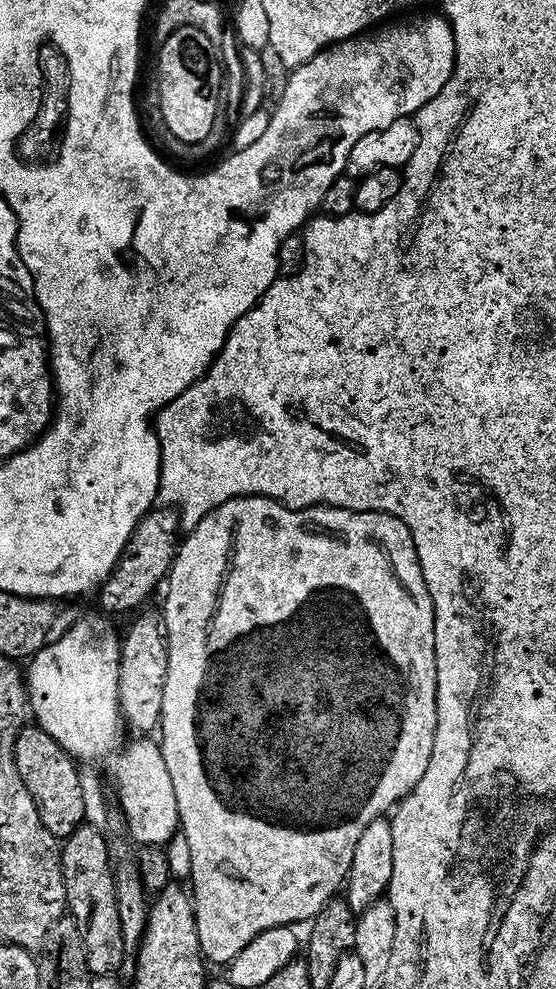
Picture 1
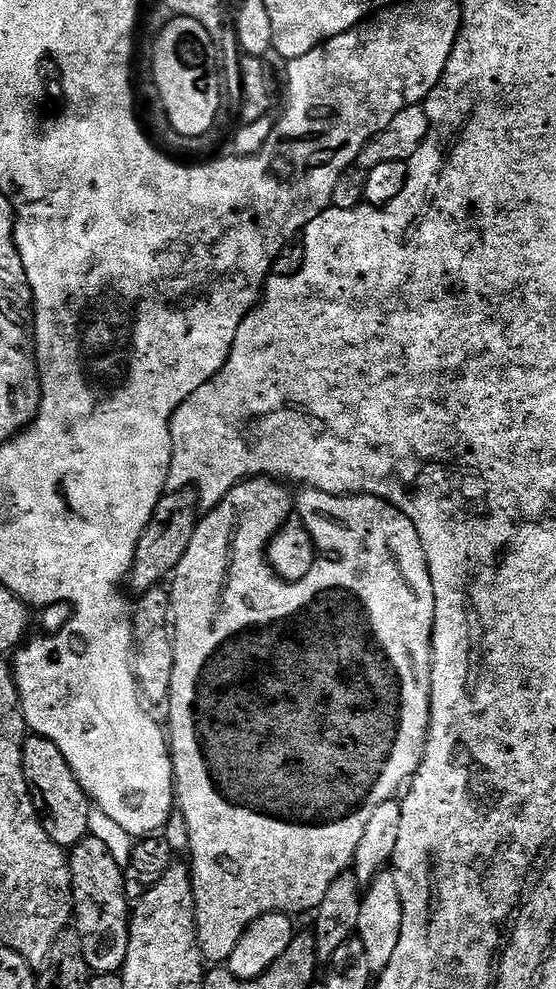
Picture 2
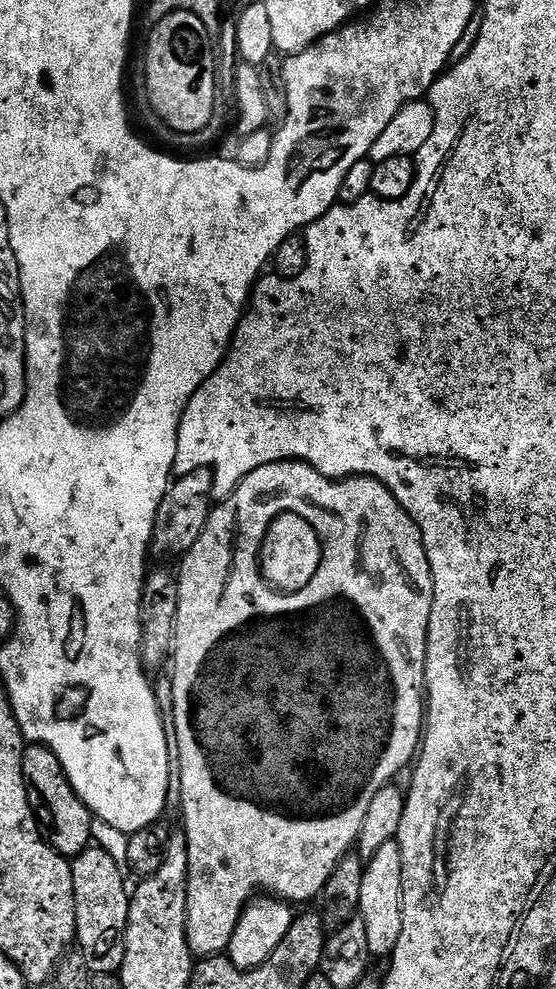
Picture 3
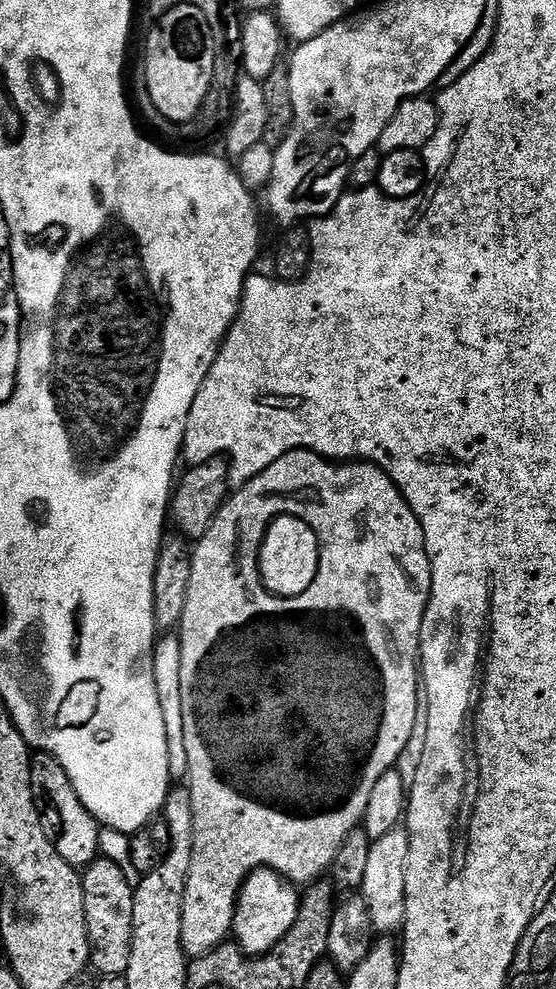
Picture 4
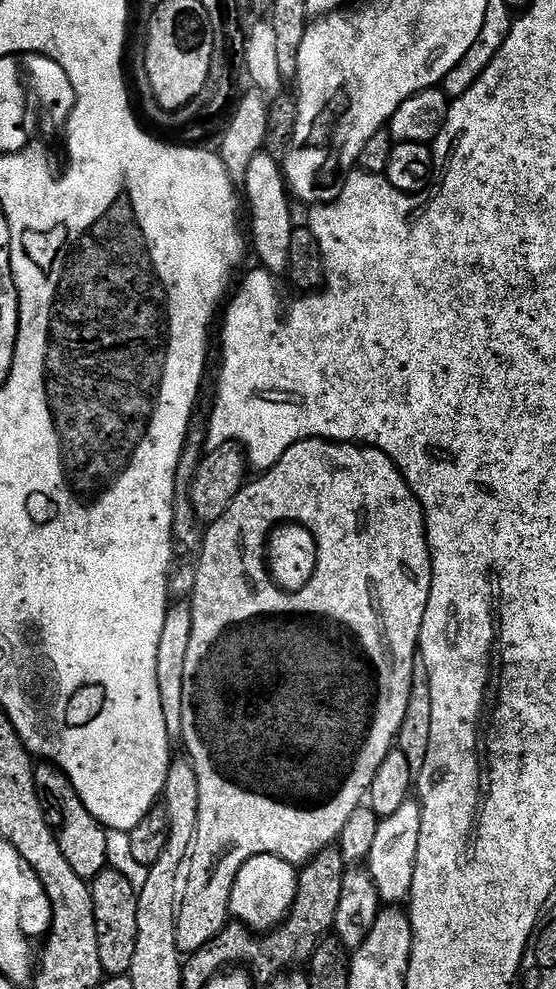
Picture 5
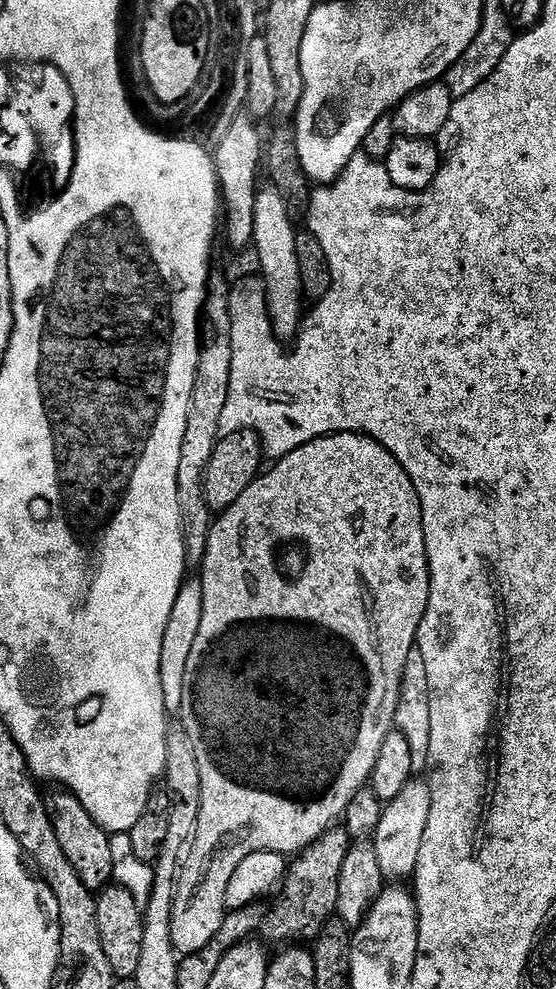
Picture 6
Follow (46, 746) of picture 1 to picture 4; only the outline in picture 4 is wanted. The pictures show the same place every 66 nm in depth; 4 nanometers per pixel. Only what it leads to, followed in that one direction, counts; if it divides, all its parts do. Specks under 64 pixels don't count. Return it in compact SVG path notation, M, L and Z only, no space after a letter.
M33 751L30 786L34 790L34 802L40 808L42 830L46 830L46 838L50 838L54 850L58 850L58 855L71 868L83 870L90 867L100 856L102 825L94 818L94 814L90 814L90 810L86 810L82 798L78 798L70 782L70 774L66 774L62 762L58 762L58 758L49 752Z

